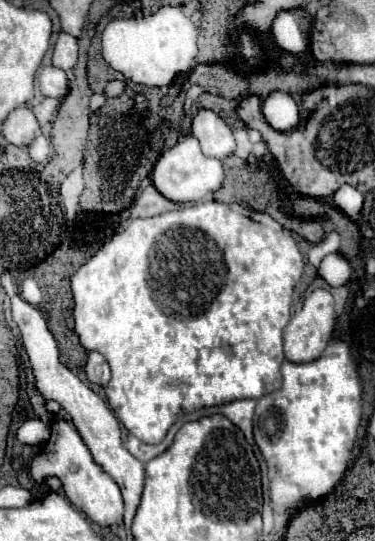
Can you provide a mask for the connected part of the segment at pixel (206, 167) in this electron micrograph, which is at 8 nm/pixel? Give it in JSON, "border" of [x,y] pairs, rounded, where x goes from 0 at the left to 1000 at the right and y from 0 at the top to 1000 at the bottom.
{"border":[[[509,250],[483,253],[477,264],[467,272],[456,272],[451,279],[440,279],[440,287],[429,287],[429,294],[413,301],[408,312],[408,342],[419,346],[419,353],[467,372],[467,375],[499,375],[499,372],[536,372],[552,360],[573,357],[589,338],[595,338],[595,309],[584,294],[568,290],[547,290],[536,283],[536,272],[525,264],[525,257],[515,257]]]}

